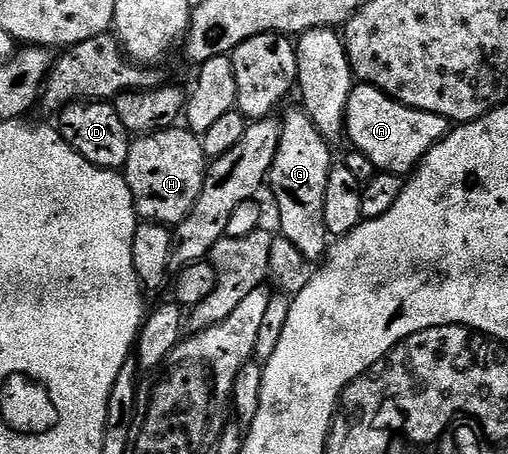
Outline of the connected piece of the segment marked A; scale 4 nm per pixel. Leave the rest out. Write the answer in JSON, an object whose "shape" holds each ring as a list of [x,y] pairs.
{"shape":[[[356,84],[351,90],[347,105],[346,137],[350,145],[364,153],[384,174],[407,176],[419,161],[447,135],[447,119],[433,112],[421,112],[401,104],[375,86]]]}

